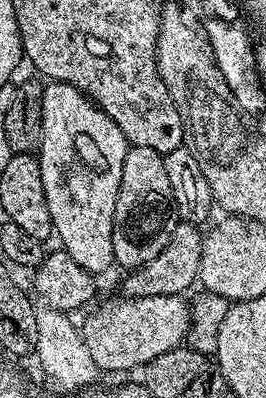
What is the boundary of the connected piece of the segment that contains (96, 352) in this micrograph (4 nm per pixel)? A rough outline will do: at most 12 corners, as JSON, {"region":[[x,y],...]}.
{"region":[[178,294],[120,296],[82,322],[97,371],[185,345]]}

